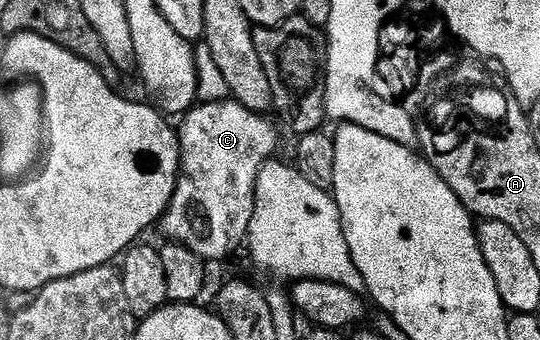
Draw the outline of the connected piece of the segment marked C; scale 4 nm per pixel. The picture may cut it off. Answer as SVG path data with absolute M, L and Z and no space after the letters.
M233 99L196 104L182 118L183 126L177 129L179 182L161 218L168 242L189 247L204 263L223 261L246 242L257 175L279 145L279 133L267 120L271 119L241 107Z

